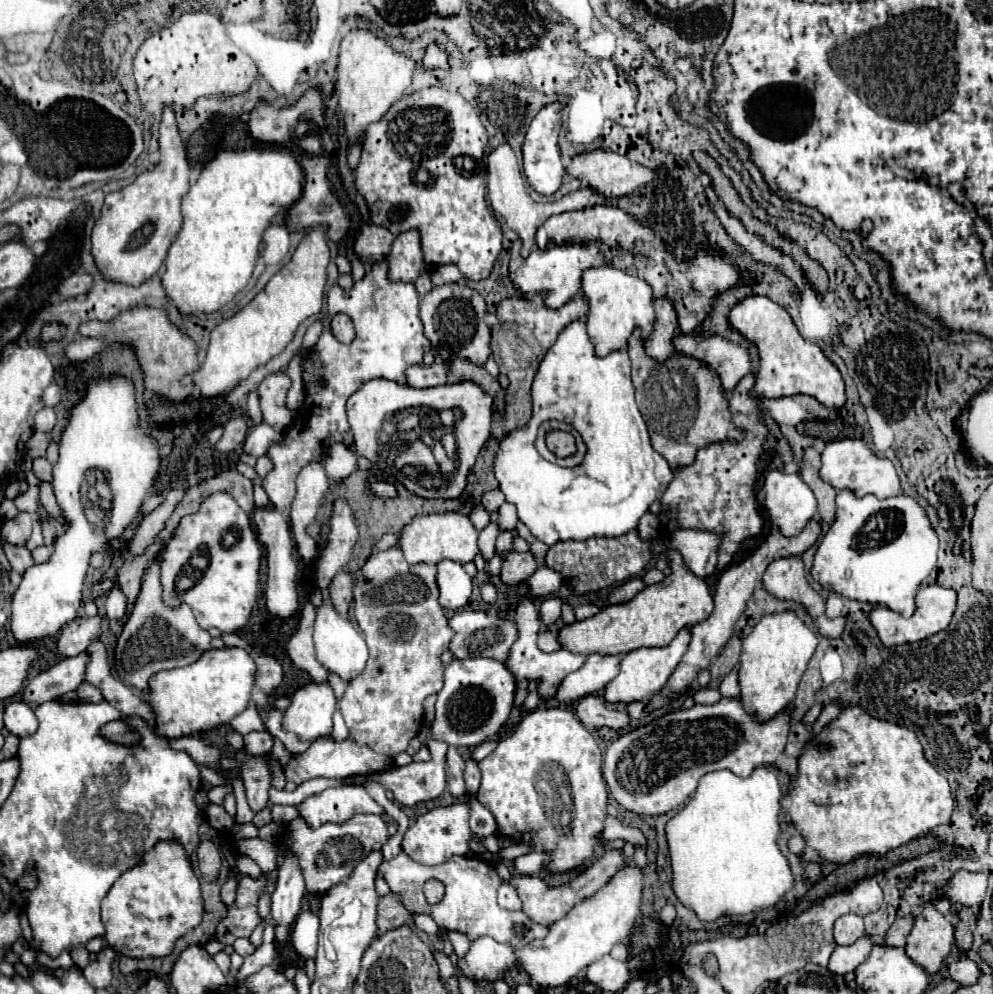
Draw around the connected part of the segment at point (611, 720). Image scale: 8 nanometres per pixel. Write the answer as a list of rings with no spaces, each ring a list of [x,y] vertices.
[[[586,695],[580,699],[576,707],[578,719],[590,727],[590,729],[600,729],[600,727],[610,727],[610,729],[626,729],[630,727],[630,715],[624,711],[616,709],[606,709],[604,699],[596,695]]]

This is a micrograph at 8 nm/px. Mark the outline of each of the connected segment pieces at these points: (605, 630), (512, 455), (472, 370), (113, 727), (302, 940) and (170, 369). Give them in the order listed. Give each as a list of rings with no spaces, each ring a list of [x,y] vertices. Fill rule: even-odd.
[[[668,549],[668,561],[672,573],[662,583],[646,587],[628,603],[608,605],[598,615],[584,621],[576,621],[570,627],[564,627],[560,631],[562,647],[568,649],[570,653],[580,653],[580,655],[590,655],[590,653],[618,655],[640,647],[664,647],[676,637],[680,629],[704,621],[714,609],[708,585],[704,583],[704,579],[696,577],[684,565],[678,551]]]
[[[576,319],[568,327],[564,327],[556,339],[556,343],[546,353],[544,361],[538,367],[532,385],[532,401],[534,401],[534,417],[522,429],[514,429],[508,433],[506,441],[502,441],[496,461],[494,473],[500,481],[500,489],[506,495],[506,501],[514,503],[518,509],[520,521],[530,529],[530,533],[546,543],[554,545],[560,541],[582,541],[590,537],[616,537],[628,533],[638,525],[642,513],[648,511],[650,503],[660,499],[672,481],[674,473],[670,471],[666,459],[654,451],[650,443],[650,435],[646,423],[638,411],[634,401],[634,387],[630,379],[630,357],[626,349],[612,351],[604,357],[598,357],[594,351],[594,343],[588,335],[586,323]],[[556,419],[564,423],[572,423],[580,433],[588,453],[578,467],[566,469],[542,459],[536,453],[534,439],[542,421]]]
[[[454,357],[454,359],[450,359],[446,363],[446,367],[448,367],[448,383],[462,383],[462,381],[478,383],[494,399],[492,411],[500,413],[500,415],[504,413],[504,407],[506,407],[506,389],[502,389],[498,379],[494,379],[482,365],[474,365],[468,359]]]
[[[112,721],[110,725],[106,725],[106,729],[102,729],[102,733],[106,733],[106,739],[122,741],[124,745],[132,745],[134,741],[138,741],[138,735],[132,733],[130,729],[126,729],[126,725],[122,725],[120,721]]]
[[[300,913],[292,929],[292,945],[302,957],[316,957],[320,919],[316,913]]]
[[[136,305],[122,311],[114,321],[86,321],[78,327],[82,337],[102,337],[106,343],[128,343],[136,349],[138,361],[144,371],[146,389],[160,393],[168,399],[180,399],[182,385],[180,379],[184,375],[192,375],[198,369],[198,347],[196,341],[184,333],[176,323],[168,319],[168,313],[158,307]]]

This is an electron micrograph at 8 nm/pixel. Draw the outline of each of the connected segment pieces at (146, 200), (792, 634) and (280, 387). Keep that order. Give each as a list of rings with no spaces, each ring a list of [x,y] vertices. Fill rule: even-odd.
[[[164,107],[160,121],[160,161],[152,171],[140,173],[128,187],[108,193],[102,215],[92,231],[92,255],[110,281],[140,285],[150,279],[166,259],[168,247],[182,227],[182,197],[188,193],[192,165],[176,123],[176,113]]]
[[[782,611],[764,615],[752,633],[744,639],[740,655],[740,697],[746,701],[746,709],[758,717],[758,721],[768,721],[780,709],[794,701],[798,683],[810,657],[818,645],[818,635],[806,627],[806,623],[794,611]]]
[[[282,369],[282,371],[270,373],[258,387],[260,409],[264,415],[264,421],[280,433],[288,431],[288,427],[292,425],[292,419],[294,419],[292,411],[288,411],[284,407],[284,397],[286,397],[290,383],[292,381],[290,381],[286,369]]]

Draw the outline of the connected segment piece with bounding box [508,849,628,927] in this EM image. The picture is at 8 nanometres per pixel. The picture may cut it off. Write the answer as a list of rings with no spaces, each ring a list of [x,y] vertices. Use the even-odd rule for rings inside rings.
[[[608,849],[596,863],[592,863],[588,869],[584,869],[576,879],[572,879],[566,885],[552,887],[544,879],[532,877],[532,875],[514,875],[514,877],[510,877],[508,885],[512,885],[516,889],[516,893],[518,893],[518,897],[522,899],[522,911],[532,921],[536,921],[536,923],[540,923],[544,927],[550,927],[552,923],[556,923],[558,919],[562,919],[566,913],[570,913],[570,909],[576,903],[580,903],[584,899],[590,899],[598,889],[602,889],[626,865],[628,865],[628,859],[624,857],[622,849]]]

